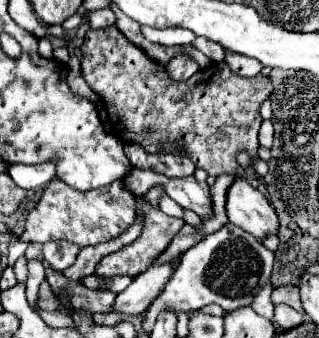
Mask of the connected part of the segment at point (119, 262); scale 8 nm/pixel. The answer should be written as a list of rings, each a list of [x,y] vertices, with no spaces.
[[[137,199],[137,213],[143,213],[143,219],[145,219],[145,227],[143,227],[143,233],[139,235],[139,239],[107,257],[103,257],[99,263],[97,263],[97,275],[101,277],[113,277],[113,275],[129,275],[129,277],[137,277],[139,273],[147,271],[149,265],[153,265],[153,261],[161,255],[161,251],[167,249],[167,245],[171,243],[171,239],[177,235],[177,231],[185,225],[183,219],[175,219],[175,217],[169,217],[165,215],[159,207],[149,207],[145,205],[141,199]]]

